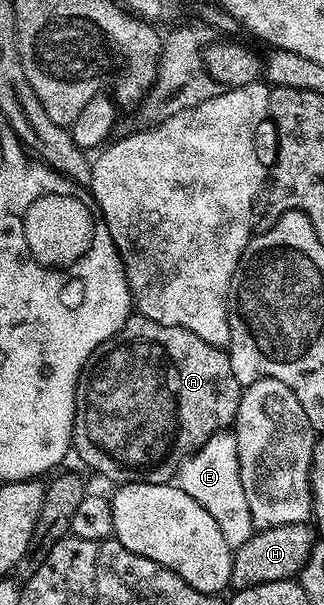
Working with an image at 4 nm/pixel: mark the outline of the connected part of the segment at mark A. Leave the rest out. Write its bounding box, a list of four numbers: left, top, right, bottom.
[72,314,242,484]

